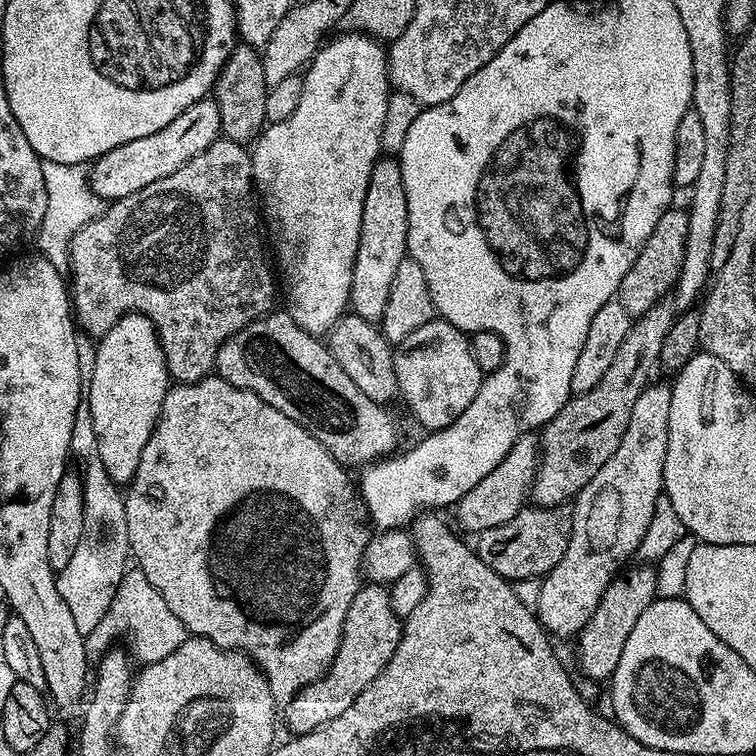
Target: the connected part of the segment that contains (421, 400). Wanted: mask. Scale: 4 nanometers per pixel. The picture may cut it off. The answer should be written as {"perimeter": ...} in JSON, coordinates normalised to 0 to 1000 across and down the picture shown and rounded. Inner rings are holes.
{"perimeter":[[[573,421],[522,456],[519,472],[521,495],[526,495],[528,528],[534,529],[546,553],[566,571],[595,563],[595,558],[627,532],[640,504],[642,493],[635,491],[632,479],[627,479],[619,452],[620,446],[595,425]]]}

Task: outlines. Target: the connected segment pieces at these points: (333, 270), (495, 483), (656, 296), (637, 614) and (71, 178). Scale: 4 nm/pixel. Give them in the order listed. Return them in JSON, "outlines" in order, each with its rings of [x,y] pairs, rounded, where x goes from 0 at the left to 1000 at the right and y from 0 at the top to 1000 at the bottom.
{"outlines":[[[[460,42],[455,46],[458,48],[452,48],[447,53],[437,54],[438,52],[435,52],[433,57],[425,62],[423,67],[413,75],[410,83],[406,86],[405,94],[401,97],[402,112],[399,114],[399,130],[394,134],[394,140],[389,146],[389,151],[384,151],[384,156],[378,156],[378,161],[354,164],[349,173],[339,181],[336,194],[331,201],[333,208],[333,237],[336,239],[337,253],[341,255],[343,269],[347,271],[347,291],[352,298],[352,312],[357,319],[357,333],[362,340],[362,349],[368,356],[368,360],[368,353],[370,353],[370,360],[376,364],[376,381],[381,385],[381,402],[378,402],[378,410],[389,421],[389,426],[394,426],[394,431],[399,431],[399,437],[405,437],[413,444],[419,447],[427,446],[430,442],[438,439],[440,431],[458,417],[463,407],[460,399],[460,396],[463,394],[463,368],[468,362],[468,341],[474,336],[474,315],[479,310],[479,267],[484,267],[484,246],[489,246],[489,225],[495,225],[499,212],[504,210],[505,206],[505,197],[503,194],[503,189],[505,188],[505,161],[511,156],[511,135],[513,134],[513,128],[516,126],[516,107],[513,104],[513,70],[509,60],[504,57],[504,54],[495,53],[492,49],[484,48],[480,44]]],[[[697,571],[690,579],[685,579],[685,585],[680,585],[680,590],[669,601],[669,606],[664,606],[664,611],[659,611],[659,616],[653,622],[648,622],[648,627],[643,627],[643,632],[638,632],[638,638],[632,638],[632,643],[627,643],[627,648],[622,648],[606,665],[601,669],[603,677],[603,688],[623,706],[632,706],[638,701],[648,701],[648,696],[664,696],[664,690],[675,690],[675,685],[680,685],[694,671],[696,663],[700,660],[704,649],[704,634],[709,630],[709,616],[712,612],[712,577],[709,571]]],[[[884,274],[876,288],[870,288],[870,299],[865,299],[860,315],[854,315],[854,325],[849,325],[844,341],[839,341],[839,352],[828,357],[828,368],[823,368],[820,381],[815,385],[813,396],[837,421],[854,415],[860,405],[880,396],[890,385],[894,369],[899,365],[910,308],[910,283],[903,274],[894,274]]],[[[843,745],[843,751],[831,749],[824,753],[802,775],[796,786],[796,796],[791,796],[791,807],[775,823],[775,828],[765,837],[767,847],[767,884],[783,899],[803,901],[817,881],[817,870],[823,870],[823,858],[828,854],[828,844],[833,844],[833,833],[849,817],[851,810],[870,791],[868,786],[868,753],[856,745]]],[[[57,213],[56,235],[61,235],[61,283],[45,317],[53,321],[52,337],[60,339],[79,360],[89,361],[93,320],[98,310],[108,304],[108,299],[132,286],[135,266],[130,257],[122,254],[122,247],[116,243],[116,228],[104,217]]]]}

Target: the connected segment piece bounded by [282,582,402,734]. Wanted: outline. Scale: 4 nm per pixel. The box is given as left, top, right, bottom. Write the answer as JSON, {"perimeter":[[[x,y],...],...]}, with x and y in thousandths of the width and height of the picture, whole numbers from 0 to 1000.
{"perimeter":[[[491,770],[475,778],[463,796],[463,807],[458,807],[450,853],[433,889],[388,921],[374,938],[373,952],[381,956],[382,970],[414,968],[421,960],[447,950],[447,944],[452,944],[452,939],[458,939],[458,934],[463,934],[516,876],[530,835],[532,820],[516,802],[513,778]]]}

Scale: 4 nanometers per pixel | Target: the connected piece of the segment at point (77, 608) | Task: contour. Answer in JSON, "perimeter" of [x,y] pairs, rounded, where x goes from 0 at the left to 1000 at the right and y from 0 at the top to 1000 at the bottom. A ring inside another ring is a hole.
{"perimeter":[[[108,532],[103,537],[101,544],[101,557],[98,558],[98,569],[95,570],[95,578],[93,579],[93,603],[97,610],[102,608],[106,612],[106,619],[103,618],[104,628],[108,631],[111,638],[111,687],[118,694],[122,693],[134,693],[138,697],[138,721],[131,725],[127,720],[116,720],[118,717],[108,717],[103,722],[103,728],[98,728],[98,738],[93,738],[93,743],[81,754],[79,758],[75,758],[74,763],[74,779],[83,791],[83,795],[87,796],[87,802],[93,806],[93,812],[95,812],[95,819],[102,832],[115,844],[118,839],[124,833],[124,828],[130,828],[130,823],[135,823],[135,817],[140,812],[140,807],[146,802],[146,796],[151,791],[153,784],[153,776],[157,775],[160,765],[164,763],[167,755],[167,747],[164,747],[164,739],[168,742],[172,735],[172,726],[169,724],[169,708],[167,706],[167,675],[164,673],[164,656],[161,655],[160,647],[156,644],[152,638],[146,632],[146,627],[140,627],[140,622],[135,616],[135,606],[130,606],[130,579],[124,574],[124,563],[122,562],[122,554],[119,553],[119,542],[116,541],[115,533]]]}

